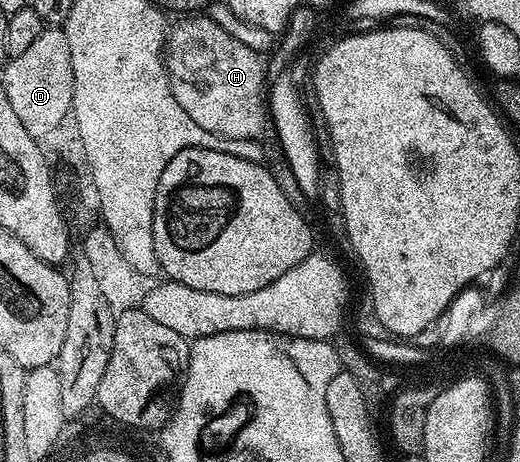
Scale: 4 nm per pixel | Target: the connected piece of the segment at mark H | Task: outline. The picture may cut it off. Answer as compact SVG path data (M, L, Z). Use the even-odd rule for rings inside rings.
M189 16L186 22L172 27L167 38L168 69L171 71L172 88L181 102L181 107L199 124L199 128L207 128L207 132L215 132L231 140L244 138L260 139L267 128L267 66L251 47L240 42L229 30L224 30L217 22L209 18Z

